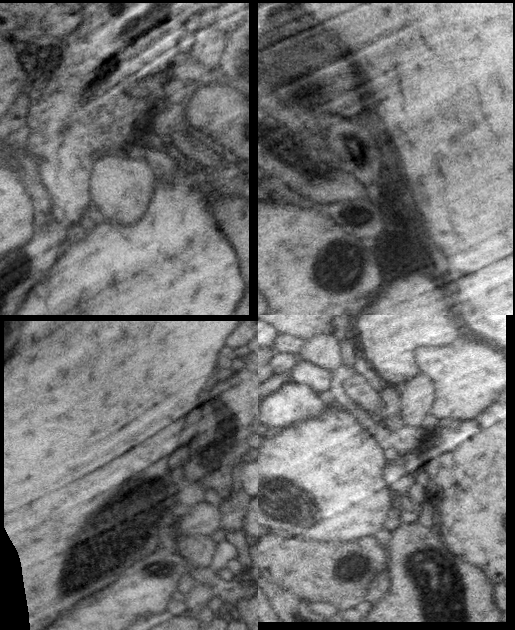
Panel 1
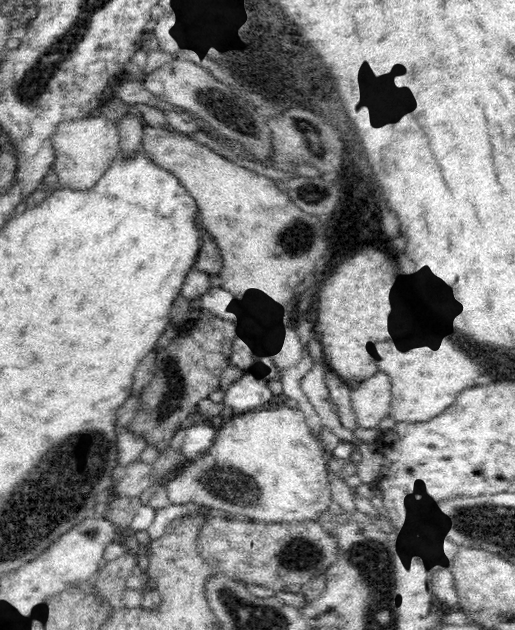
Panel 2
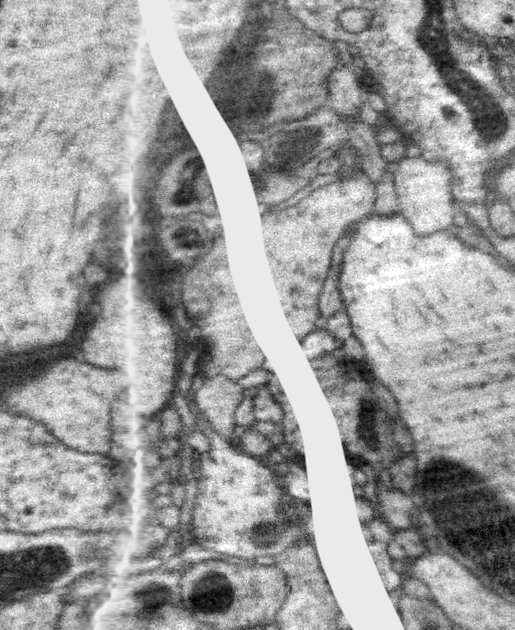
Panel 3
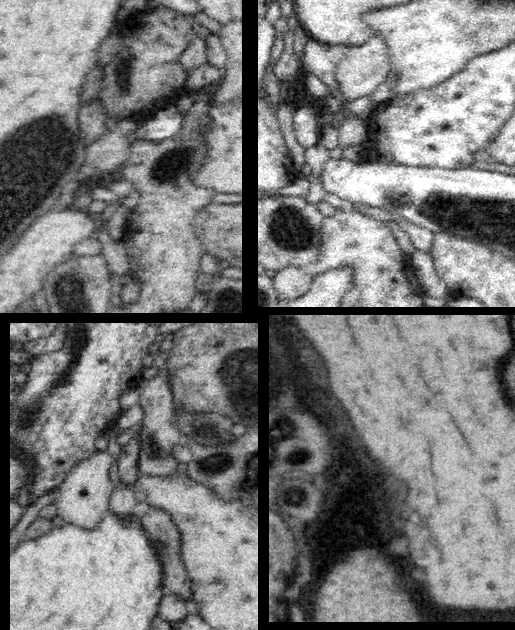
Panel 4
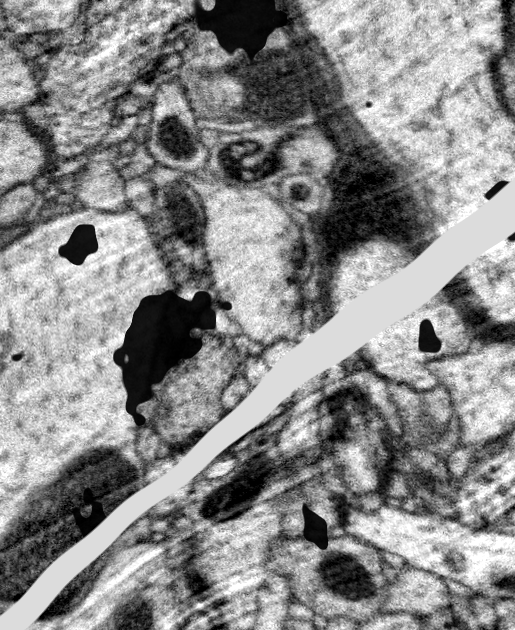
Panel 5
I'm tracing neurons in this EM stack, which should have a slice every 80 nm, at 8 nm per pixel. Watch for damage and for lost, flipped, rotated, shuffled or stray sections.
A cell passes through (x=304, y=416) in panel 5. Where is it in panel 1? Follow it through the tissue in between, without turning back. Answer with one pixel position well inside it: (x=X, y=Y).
(x=323, y=349)

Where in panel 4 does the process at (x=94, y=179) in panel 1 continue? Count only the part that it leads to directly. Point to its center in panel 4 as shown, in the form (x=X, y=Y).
(x=85, y=494)

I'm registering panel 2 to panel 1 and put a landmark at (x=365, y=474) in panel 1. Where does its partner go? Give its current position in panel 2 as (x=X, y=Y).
(x=314, y=467)

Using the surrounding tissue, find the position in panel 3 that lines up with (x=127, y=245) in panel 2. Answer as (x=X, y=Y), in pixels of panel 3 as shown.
(x=392, y=283)

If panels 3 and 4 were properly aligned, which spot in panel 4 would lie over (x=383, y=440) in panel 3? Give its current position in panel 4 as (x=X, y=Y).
(x=109, y=96)

